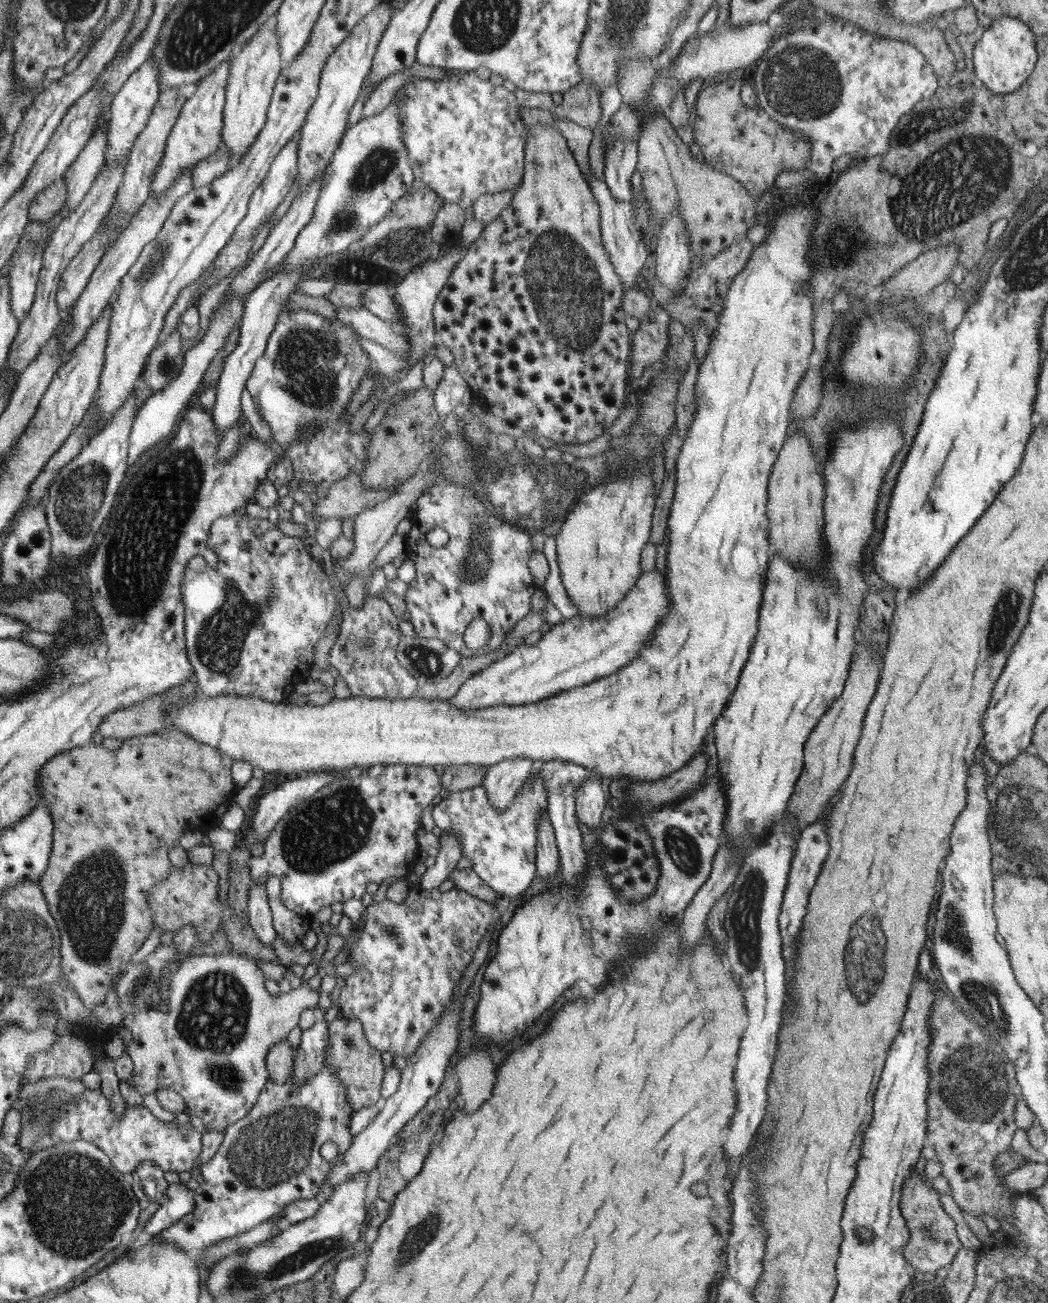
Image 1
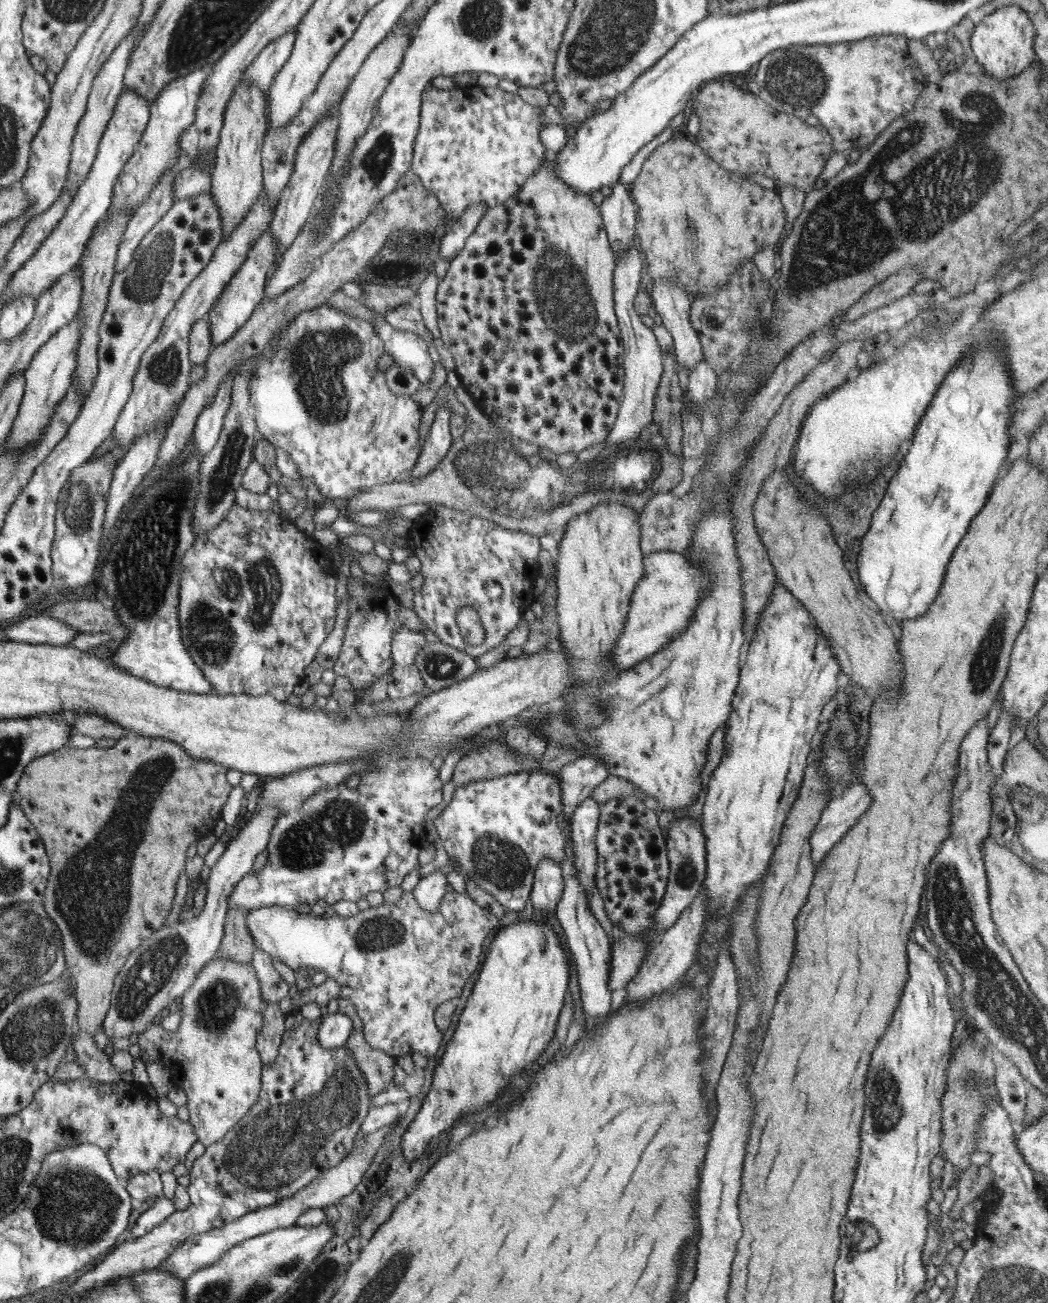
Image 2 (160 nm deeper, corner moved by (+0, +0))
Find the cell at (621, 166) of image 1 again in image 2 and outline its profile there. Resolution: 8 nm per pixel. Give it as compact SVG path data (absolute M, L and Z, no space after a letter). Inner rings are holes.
M617 181L611 187L611 193L599 204L601 220L607 233L608 243L615 256L622 254L635 236L635 204L631 200L630 190Z

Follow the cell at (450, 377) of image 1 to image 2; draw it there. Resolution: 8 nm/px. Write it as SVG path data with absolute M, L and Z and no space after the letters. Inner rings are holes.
M439 407L435 411L432 424L425 436L424 447L421 448L420 458L416 460L416 466L403 478L421 478L436 468L438 462L444 458L452 443L451 435L449 435L450 413L445 407Z

